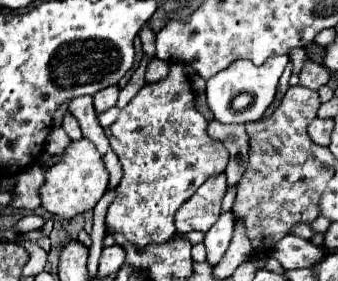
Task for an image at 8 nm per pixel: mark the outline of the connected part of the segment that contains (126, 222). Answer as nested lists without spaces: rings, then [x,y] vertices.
[[[173,63],[169,75],[157,83],[145,83],[141,91],[131,99],[131,103],[121,109],[121,115],[111,125],[111,147],[115,149],[121,165],[123,179],[117,187],[117,197],[107,209],[107,231],[121,233],[137,249],[147,245],[167,243],[175,233],[175,213],[177,209],[207,181],[211,175],[223,173],[227,167],[227,149],[221,141],[207,135],[207,119],[195,109],[193,89],[183,65]]]

